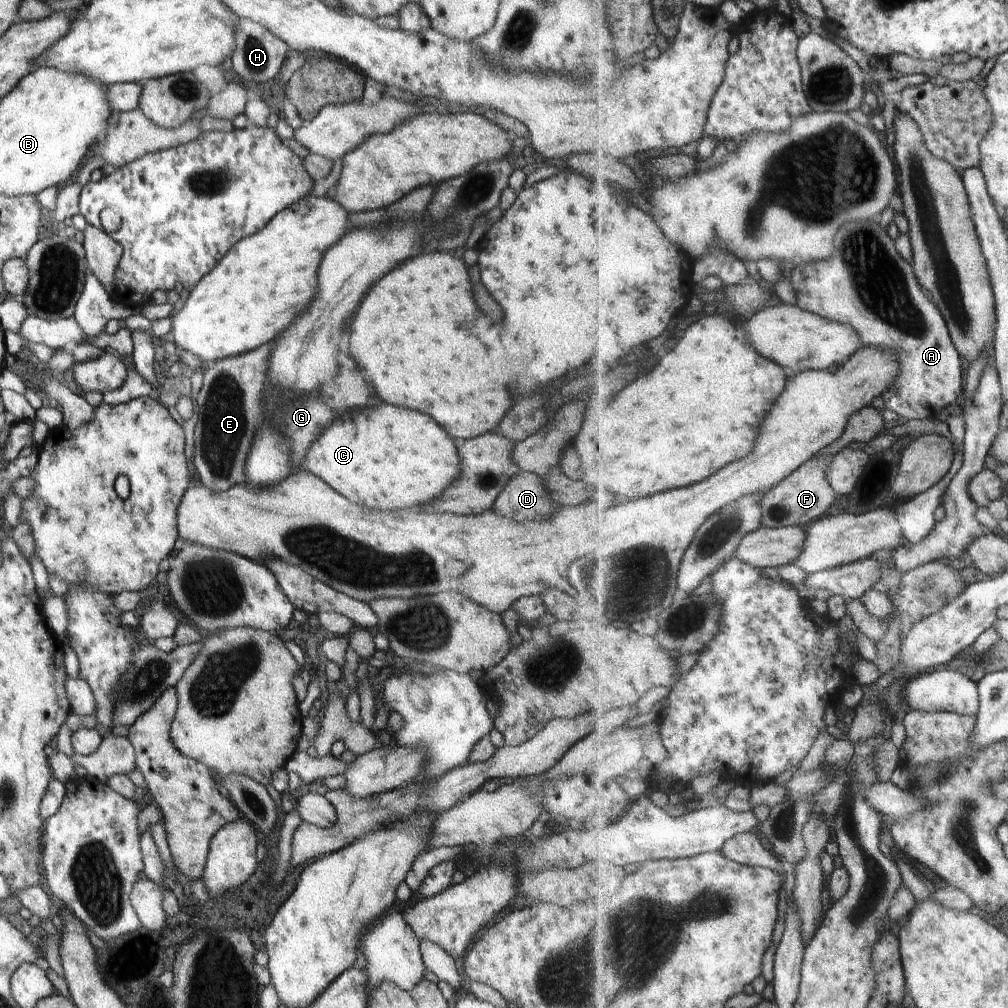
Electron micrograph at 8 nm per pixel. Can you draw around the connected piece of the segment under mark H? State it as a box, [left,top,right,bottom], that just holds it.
[229,18,289,87]

